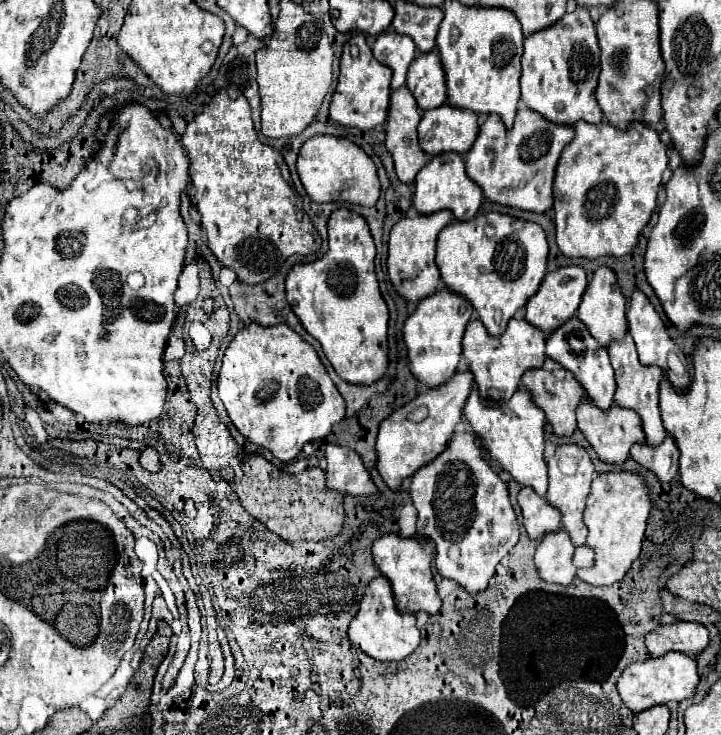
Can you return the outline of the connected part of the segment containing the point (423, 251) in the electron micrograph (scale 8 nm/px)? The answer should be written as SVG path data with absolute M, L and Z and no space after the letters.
M438 210L432 214L410 214L394 224L388 240L388 274L400 296L418 302L434 294L442 286L440 270L436 266L436 238L444 226L452 222L450 210Z

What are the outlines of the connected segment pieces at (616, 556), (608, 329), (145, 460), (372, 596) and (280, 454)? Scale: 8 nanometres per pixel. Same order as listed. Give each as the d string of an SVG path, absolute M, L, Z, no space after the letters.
M604 472L592 480L592 492L586 500L584 522L588 526L586 544L594 548L596 558L590 568L580 568L578 578L592 586L610 586L624 578L630 564L640 556L644 530L652 512L652 496L646 480L636 472Z
M602 266L592 274L592 280L582 296L580 308L578 308L578 318L586 324L586 328L590 330L590 334L602 344L608 346L612 340L620 340L624 338L626 330L628 330L628 320L626 320L626 298L618 286L616 274L608 268Z
M152 446L144 448L142 454L140 454L140 464L142 464L142 468L146 468L148 472L158 472L158 470L160 470L158 452L156 452Z
M378 576L368 584L368 590L360 602L358 614L354 616L348 638L352 646L362 650L374 660L404 660L420 644L420 630L416 628L416 614L404 614L394 604L394 594L386 576Z
M252 322L244 326L224 352L218 376L218 392L238 432L252 444L270 450L272 456L282 464L294 462L306 442L326 438L332 426L344 418L344 398L330 380L316 350L286 324L260 326Z

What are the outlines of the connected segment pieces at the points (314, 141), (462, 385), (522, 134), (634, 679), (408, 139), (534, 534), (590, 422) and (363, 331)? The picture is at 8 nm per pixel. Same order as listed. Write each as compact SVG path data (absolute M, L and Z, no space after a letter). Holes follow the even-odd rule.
M312 136L298 154L298 176L314 202L344 200L360 206L374 206L380 196L380 180L372 158L354 142L336 136Z
M470 370L456 372L448 382L444 382L442 386L428 388L424 394L418 394L412 402L398 408L394 414L390 414L380 424L378 442L376 442L376 452L378 452L376 466L378 466L378 472L382 474L384 482L392 490L398 490L406 476L412 476L420 466L434 460L446 448L448 440L454 434L456 424L462 420L462 408L472 390L472 382L474 382L474 376ZM422 404L428 408L428 418L424 418L422 422L408 420L408 412Z
M528 108L516 112L512 128L506 128L498 114L490 114L480 126L476 142L468 154L464 154L466 174L482 188L484 196L496 204L546 212L552 208L552 182L558 158L572 138L574 126L556 126Z
M670 652L660 658L646 658L644 662L632 662L626 666L626 670L618 678L618 694L622 702L636 714L646 708L652 708L656 704L668 704L668 702L682 702L690 696L694 696L698 686L698 672L696 672L696 660L688 654Z
M406 86L396 88L390 96L390 114L388 114L388 124L386 124L386 148L394 158L396 174L402 182L414 182L418 170L428 162L426 152L418 146L418 132L416 132L418 122L420 122L420 110L418 110L416 98Z
M522 488L518 494L518 504L524 516L524 528L530 538L540 538L546 532L554 532L560 528L558 510L546 502L546 498L538 496L532 488Z
M584 398L584 402L576 410L576 416L578 416L578 428L584 432L586 440L592 444L598 458L604 462L624 462L628 458L630 446L634 442L644 442L642 422L640 416L634 414L634 410L620 408L618 404L614 404L608 410L600 410L594 402Z
M338 208L332 212L328 220L328 238L330 248L324 258L308 262L308 264L296 264L288 276L286 276L286 298L292 308L292 312L298 316L304 330L316 338L322 344L322 350L326 358L330 360L336 374L350 382L360 386L370 386L378 382L386 370L388 370L388 306L382 298L376 270L374 270L374 258L376 248L372 234L368 230L366 220L350 212L346 208Z

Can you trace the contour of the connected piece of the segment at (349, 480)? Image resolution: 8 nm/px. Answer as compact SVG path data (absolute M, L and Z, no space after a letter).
M326 446L326 486L330 490L366 498L378 494L376 484L372 482L362 458L348 446Z

